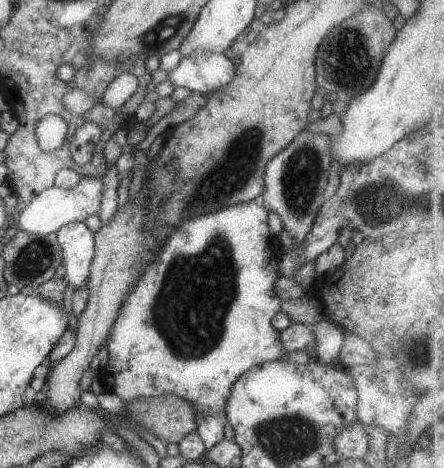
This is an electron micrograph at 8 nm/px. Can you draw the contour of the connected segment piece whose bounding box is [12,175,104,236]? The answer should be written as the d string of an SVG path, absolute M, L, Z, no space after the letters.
M86 175L80 177L80 180L69 189L52 186L39 192L26 205L22 212L13 219L13 226L30 234L46 236L56 233L59 228L65 224L84 220L91 214L97 214L100 209L100 200L102 200L102 190L104 185L102 178L104 176Z

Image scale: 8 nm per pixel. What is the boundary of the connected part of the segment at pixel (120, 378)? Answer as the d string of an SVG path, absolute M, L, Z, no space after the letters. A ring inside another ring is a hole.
M258 196L248 202L200 213L183 220L176 228L173 228L173 231L169 232L170 236L165 238L165 243L159 248L153 261L142 268L141 275L138 275L137 281L133 284L133 289L125 296L118 316L110 329L109 337L106 337L105 340L105 349L108 351L106 364L96 376L102 382L105 392L114 392L126 402L142 397L159 397L164 394L176 395L190 401L197 411L196 431L204 441L207 450L225 438L223 430L228 422L225 410L228 395L231 393L236 379L249 368L257 367L263 362L280 360L280 357L286 354L279 340L279 332L272 324L273 316L280 311L282 304L274 288L279 270L279 260L284 251L278 236L272 234L268 227L269 210L261 202L262 200Z

